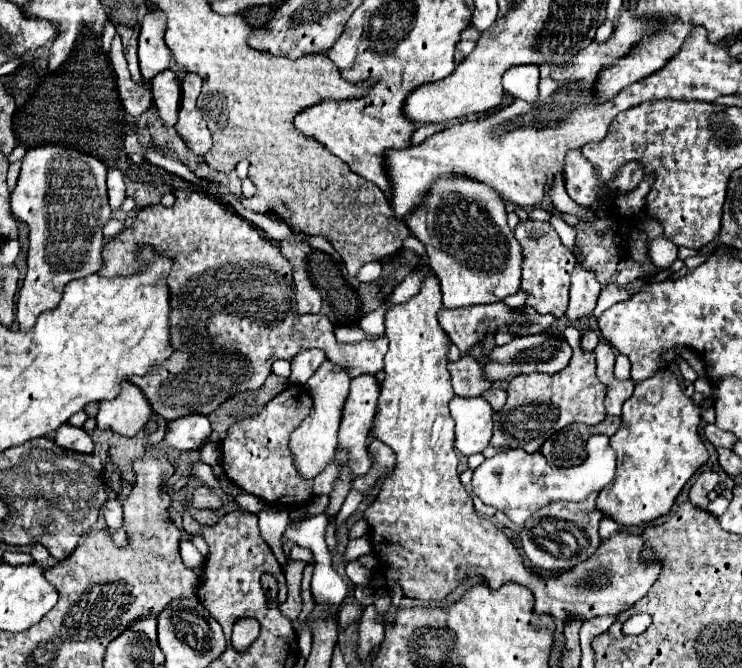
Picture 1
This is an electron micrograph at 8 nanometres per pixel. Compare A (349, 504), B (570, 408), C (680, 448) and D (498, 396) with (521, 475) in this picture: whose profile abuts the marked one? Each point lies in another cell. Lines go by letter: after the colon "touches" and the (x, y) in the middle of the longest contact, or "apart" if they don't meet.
A: apart
B: touches (524, 449)
C: touches (616, 464)
D: apart

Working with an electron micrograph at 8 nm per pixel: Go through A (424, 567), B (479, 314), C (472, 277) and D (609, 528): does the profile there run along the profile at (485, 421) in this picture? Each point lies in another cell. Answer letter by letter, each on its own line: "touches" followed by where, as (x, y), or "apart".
A: touches (452, 422)
B: apart
C: apart
D: apart

